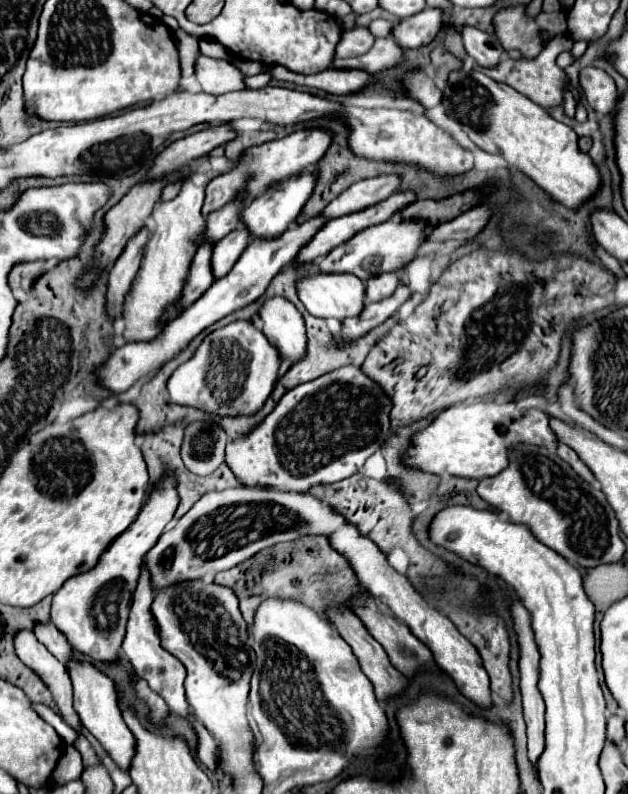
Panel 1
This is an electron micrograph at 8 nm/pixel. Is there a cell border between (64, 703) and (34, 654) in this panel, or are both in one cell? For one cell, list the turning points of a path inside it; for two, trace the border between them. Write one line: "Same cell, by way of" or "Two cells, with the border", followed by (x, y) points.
Same cell, by way of (52, 679)

